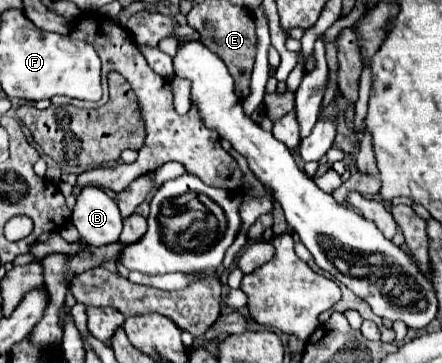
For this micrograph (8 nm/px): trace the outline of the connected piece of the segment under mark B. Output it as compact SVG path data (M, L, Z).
M85 186L79 192L71 220L81 240L91 246L117 242L123 228L123 218L115 200L97 186Z

